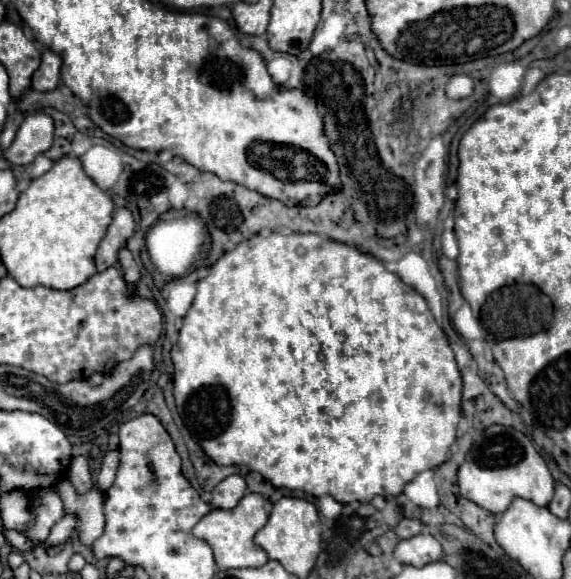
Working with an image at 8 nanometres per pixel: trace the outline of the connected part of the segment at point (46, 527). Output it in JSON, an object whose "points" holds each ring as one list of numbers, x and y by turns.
{"points":[[53,487,49,489,37,489,31,491,29,499,29,511,33,513,33,523,23,531,23,535,31,541,43,543,51,531,51,527,65,515,63,501,55,493]]}

